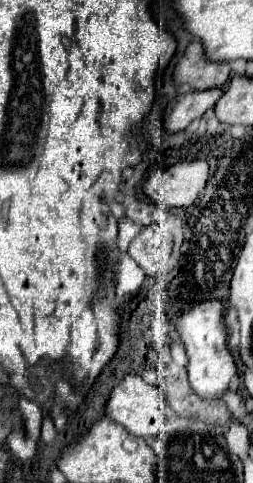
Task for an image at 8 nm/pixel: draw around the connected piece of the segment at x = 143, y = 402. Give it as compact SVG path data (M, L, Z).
M126 375L122 383L112 389L110 399L106 403L106 415L138 437L158 437L158 433L164 431L168 411L170 407L162 389L146 383L140 375Z

